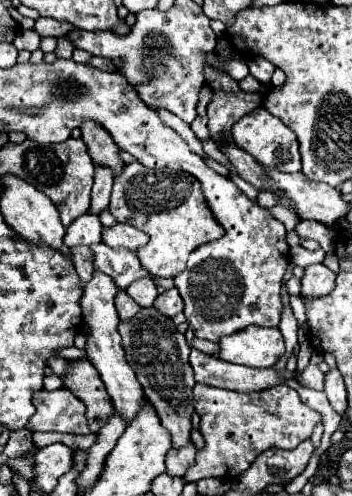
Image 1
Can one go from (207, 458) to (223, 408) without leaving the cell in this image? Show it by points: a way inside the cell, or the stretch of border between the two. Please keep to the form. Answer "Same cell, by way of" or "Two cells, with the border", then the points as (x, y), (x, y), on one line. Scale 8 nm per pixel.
Same cell, by way of (220, 433)

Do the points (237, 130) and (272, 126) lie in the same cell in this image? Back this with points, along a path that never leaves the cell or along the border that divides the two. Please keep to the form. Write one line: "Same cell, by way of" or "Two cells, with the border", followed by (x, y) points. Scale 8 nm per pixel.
Same cell, by way of (262, 136)

